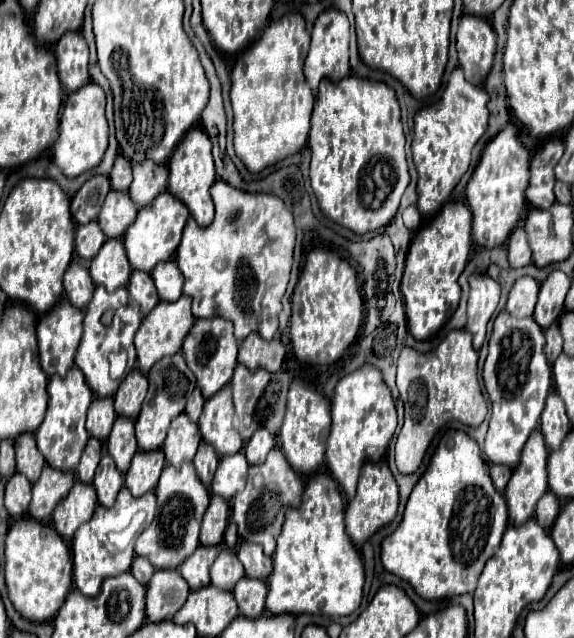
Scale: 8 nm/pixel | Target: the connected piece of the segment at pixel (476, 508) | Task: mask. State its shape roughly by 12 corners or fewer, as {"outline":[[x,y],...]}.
{"outline":[[447,429],[381,561],[423,599],[473,593],[507,501]]}

